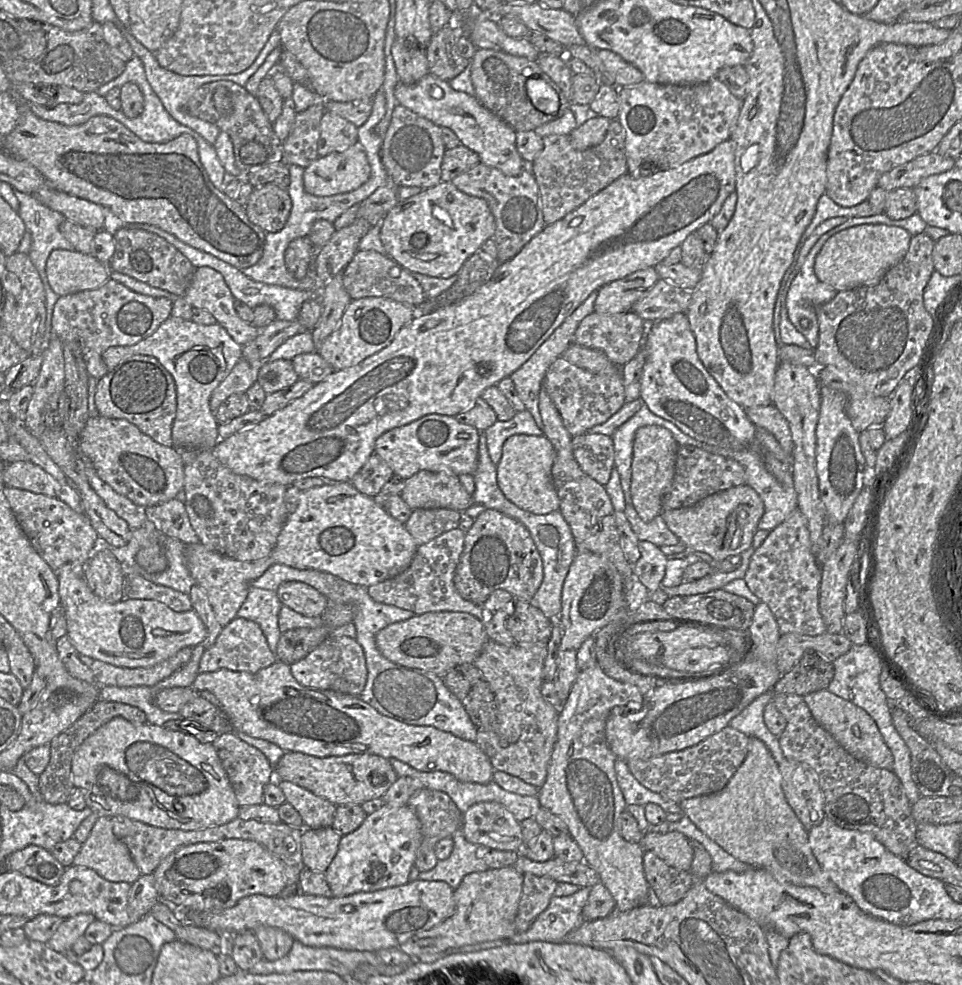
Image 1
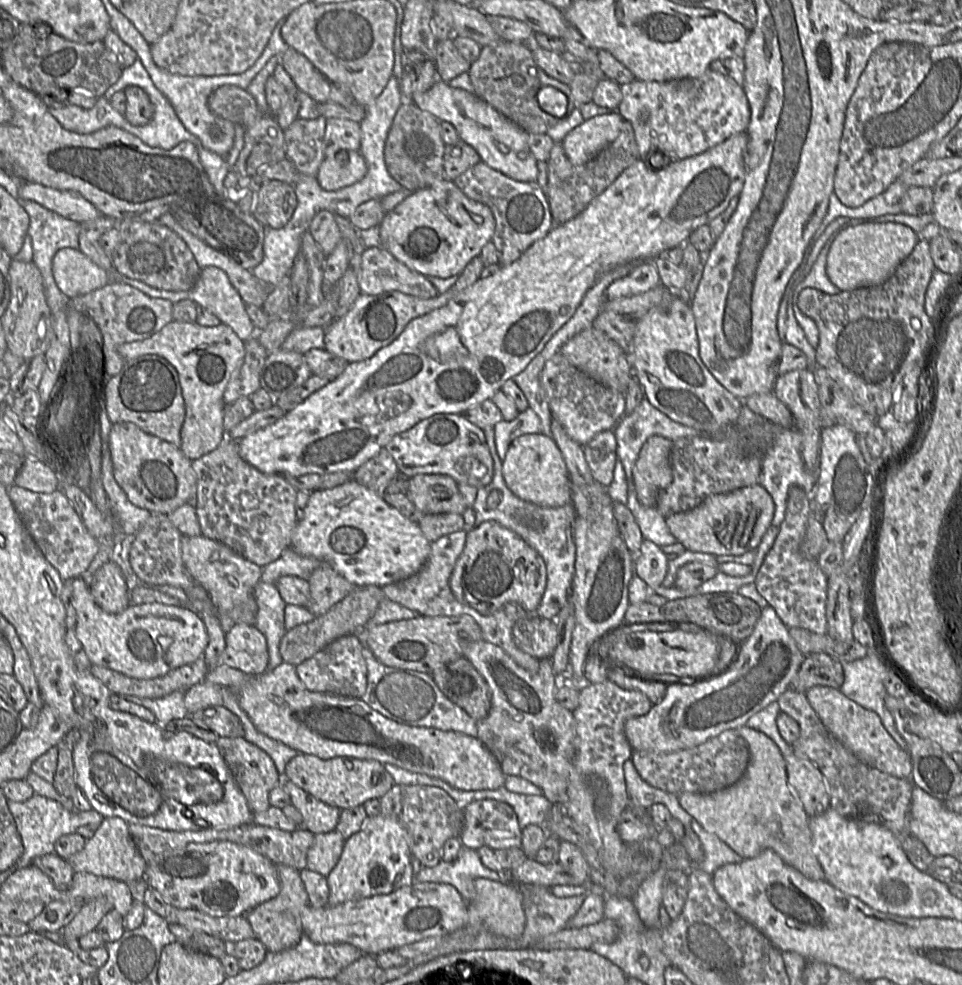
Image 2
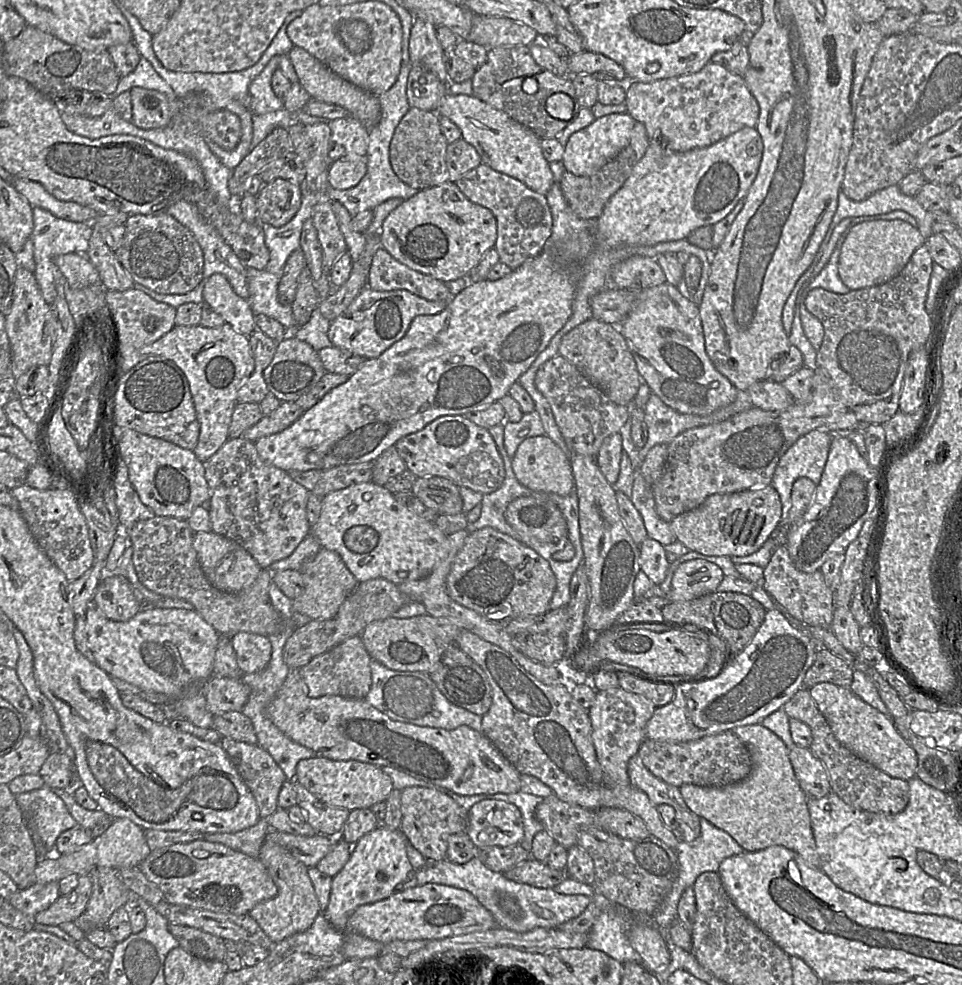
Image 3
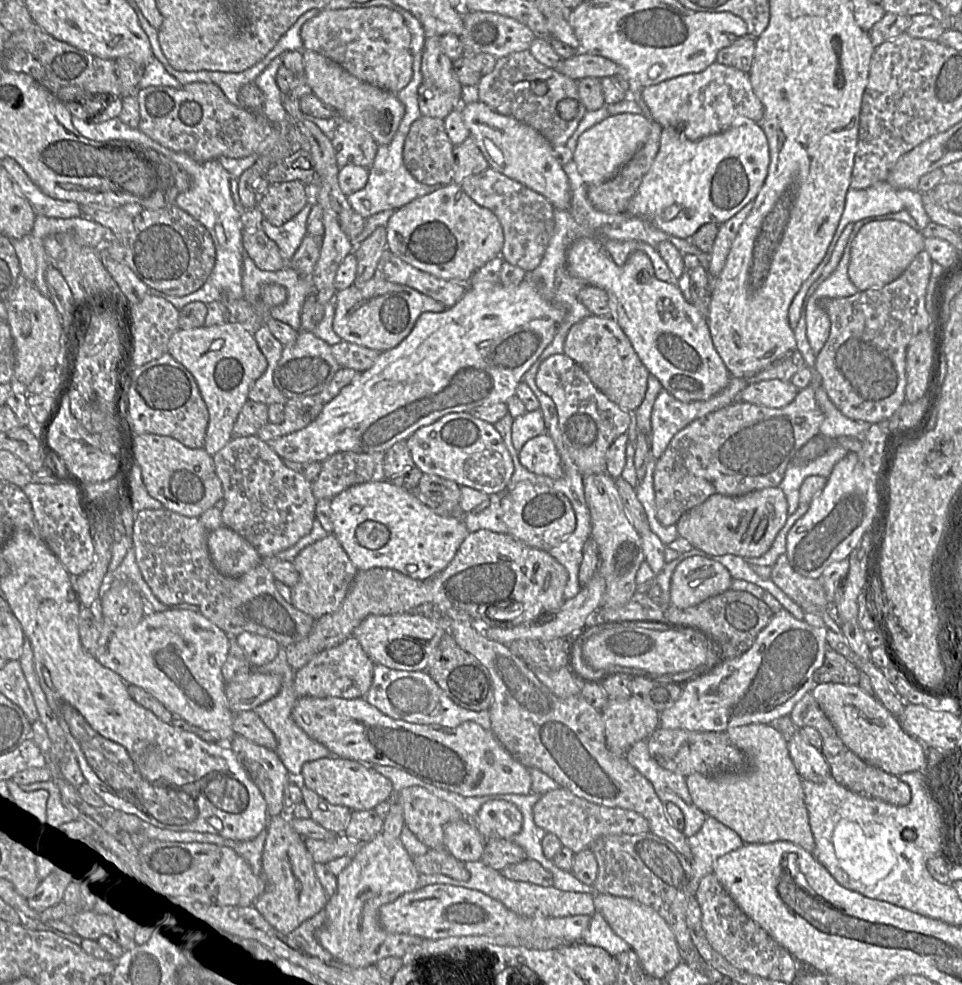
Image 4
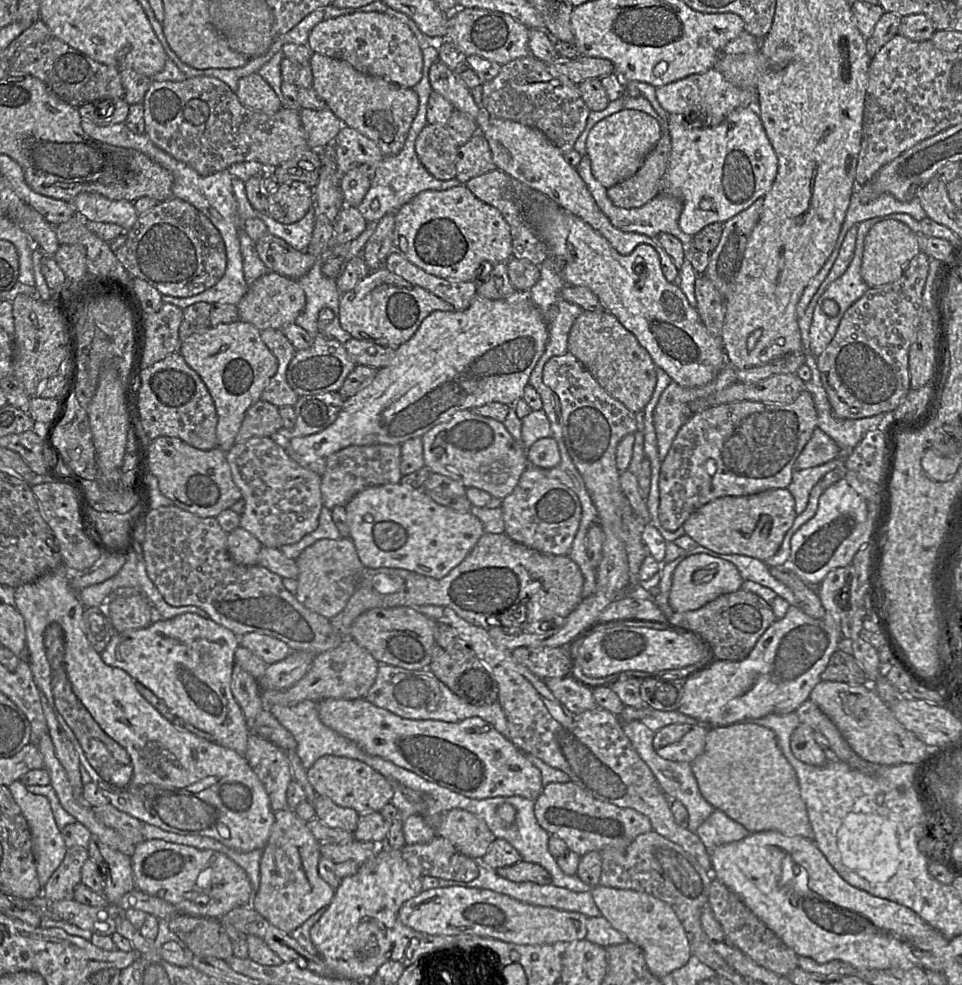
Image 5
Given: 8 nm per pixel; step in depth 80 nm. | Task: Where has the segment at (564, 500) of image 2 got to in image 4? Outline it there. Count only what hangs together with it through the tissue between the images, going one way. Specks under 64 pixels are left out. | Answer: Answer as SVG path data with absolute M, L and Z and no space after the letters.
M547 433L529 439L518 452L518 458L534 474L552 479L564 476L560 454Z

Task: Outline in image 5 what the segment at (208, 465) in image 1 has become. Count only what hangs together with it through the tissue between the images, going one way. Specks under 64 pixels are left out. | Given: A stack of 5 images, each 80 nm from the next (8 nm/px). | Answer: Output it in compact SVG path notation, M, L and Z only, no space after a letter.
M252 437L245 442L234 443L226 452L226 460L230 466L232 479L244 501L244 508L240 513L240 527L254 535L262 546L280 548L283 545L297 543L318 527L323 507L321 476L295 462L285 444L279 443L273 437Z

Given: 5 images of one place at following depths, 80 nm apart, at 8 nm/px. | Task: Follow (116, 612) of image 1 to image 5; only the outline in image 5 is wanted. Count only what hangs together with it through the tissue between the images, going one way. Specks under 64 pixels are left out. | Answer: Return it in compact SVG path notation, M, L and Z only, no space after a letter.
M194 613L152 622L136 630L116 632L100 653L108 666L125 671L160 698L175 717L211 734L215 743L244 756L251 734L231 691L234 653L240 636Z

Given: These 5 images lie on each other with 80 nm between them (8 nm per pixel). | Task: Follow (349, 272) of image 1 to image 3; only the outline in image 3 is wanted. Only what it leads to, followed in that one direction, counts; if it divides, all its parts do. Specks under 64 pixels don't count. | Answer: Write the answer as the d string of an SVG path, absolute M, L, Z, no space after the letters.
M383 247L372 258L367 286L375 291L407 290L429 301L449 302L453 296L445 282L409 268Z

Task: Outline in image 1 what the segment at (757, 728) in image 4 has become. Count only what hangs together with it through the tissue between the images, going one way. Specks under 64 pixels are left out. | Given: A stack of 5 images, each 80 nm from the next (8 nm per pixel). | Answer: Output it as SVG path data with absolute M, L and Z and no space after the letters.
M749 737L748 754L723 789L712 794L684 799L679 805L684 814L703 833L726 852L750 867L764 869L782 883L815 887L826 894L840 891L814 856L809 845L809 831L805 829L785 798L779 765L760 739Z

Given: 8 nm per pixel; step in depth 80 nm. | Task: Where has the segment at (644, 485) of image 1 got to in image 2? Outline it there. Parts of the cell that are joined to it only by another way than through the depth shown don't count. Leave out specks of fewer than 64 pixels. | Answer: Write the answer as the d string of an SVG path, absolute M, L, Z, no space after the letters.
M651 435L643 443L633 467L633 480L638 501L656 507L657 498L672 481L671 451L673 441Z

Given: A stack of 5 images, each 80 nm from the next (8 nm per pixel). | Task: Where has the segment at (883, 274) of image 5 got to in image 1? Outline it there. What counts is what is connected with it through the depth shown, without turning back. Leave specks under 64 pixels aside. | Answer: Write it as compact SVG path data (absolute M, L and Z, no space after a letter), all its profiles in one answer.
M862 224L844 229L825 242L816 256L814 273L838 292L876 285L905 256L911 238L904 228L884 224Z

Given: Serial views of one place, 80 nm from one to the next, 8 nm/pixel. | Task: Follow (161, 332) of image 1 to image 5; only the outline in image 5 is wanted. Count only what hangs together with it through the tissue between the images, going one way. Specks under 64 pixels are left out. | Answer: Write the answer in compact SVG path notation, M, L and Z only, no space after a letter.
M240 320L219 324L194 333L180 342L177 351L183 356L189 367L200 376L213 399L217 413L216 447L227 452L235 443L245 412L260 400L262 391L276 374L278 360L262 341L260 330L252 324Z

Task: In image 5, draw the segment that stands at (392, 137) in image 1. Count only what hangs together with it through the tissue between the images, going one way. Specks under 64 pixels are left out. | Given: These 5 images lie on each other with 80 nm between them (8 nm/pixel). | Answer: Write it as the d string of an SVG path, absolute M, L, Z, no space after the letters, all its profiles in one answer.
M427 124L415 140L419 161L439 180L456 178L458 148L446 127L442 125Z

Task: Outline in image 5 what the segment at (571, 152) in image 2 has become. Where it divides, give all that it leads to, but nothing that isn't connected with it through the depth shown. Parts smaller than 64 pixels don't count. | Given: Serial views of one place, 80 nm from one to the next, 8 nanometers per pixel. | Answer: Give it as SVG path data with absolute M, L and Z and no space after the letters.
M623 109L598 121L586 141L585 156L590 160L593 176L607 189L631 177L643 165L660 137L657 120L639 110Z

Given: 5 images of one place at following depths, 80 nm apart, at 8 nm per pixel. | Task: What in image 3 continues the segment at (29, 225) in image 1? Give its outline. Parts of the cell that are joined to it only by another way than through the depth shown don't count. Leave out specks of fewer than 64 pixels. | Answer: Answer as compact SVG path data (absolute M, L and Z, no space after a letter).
M32 207L33 230L30 239L33 242L35 271L34 276L44 300L51 305L58 293L64 293L66 280L56 266L56 259L64 254L79 253L86 255L92 234L91 223L77 223L60 219L50 212Z

